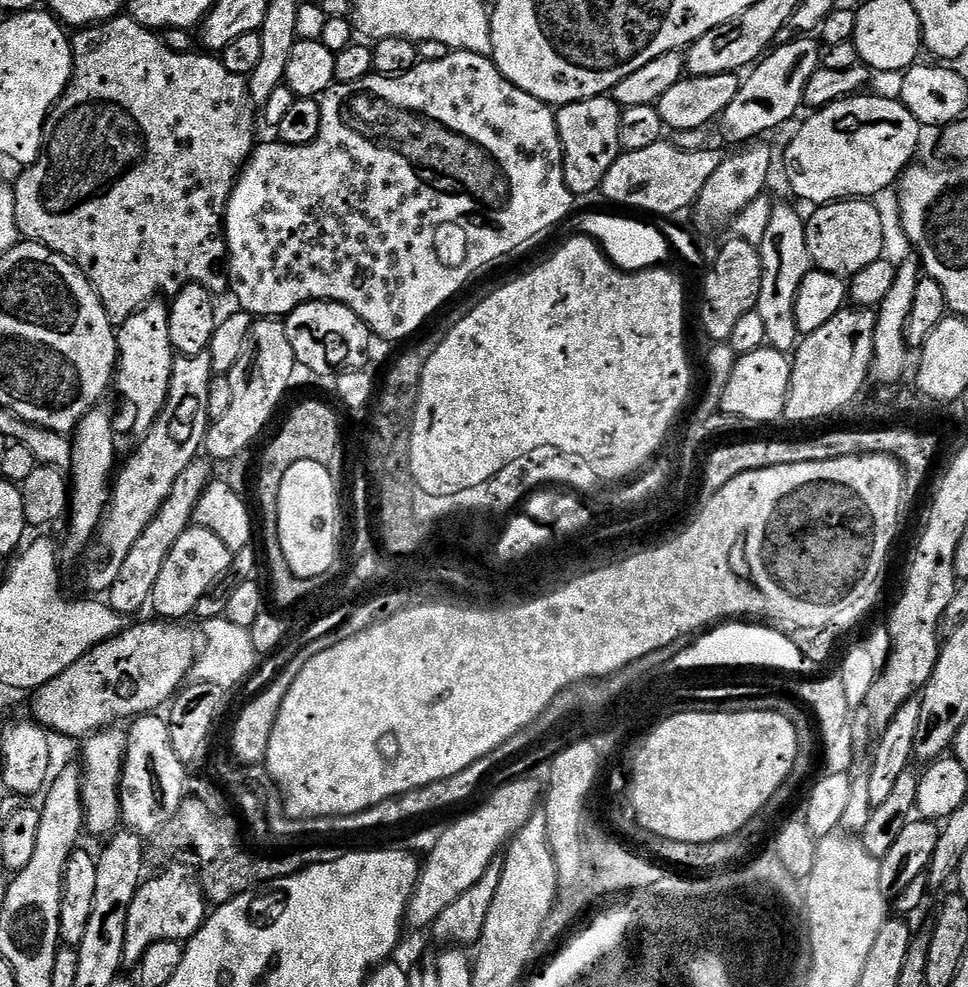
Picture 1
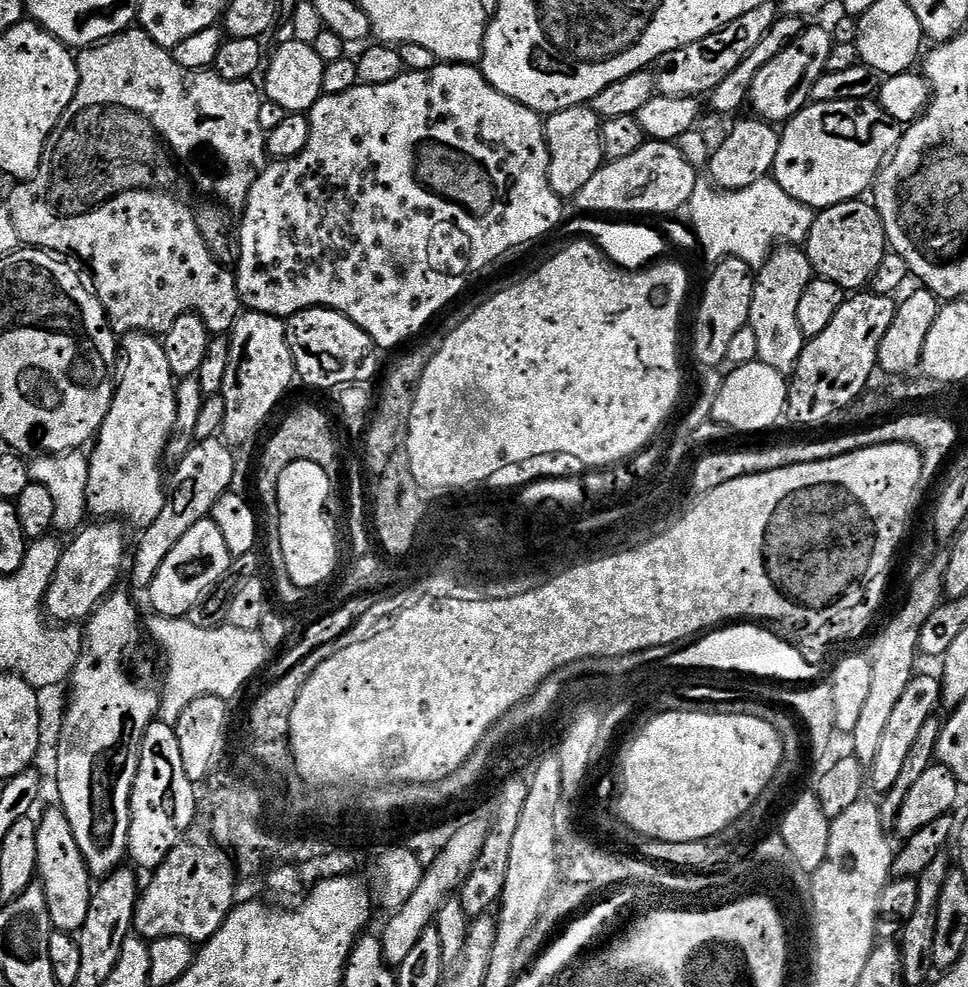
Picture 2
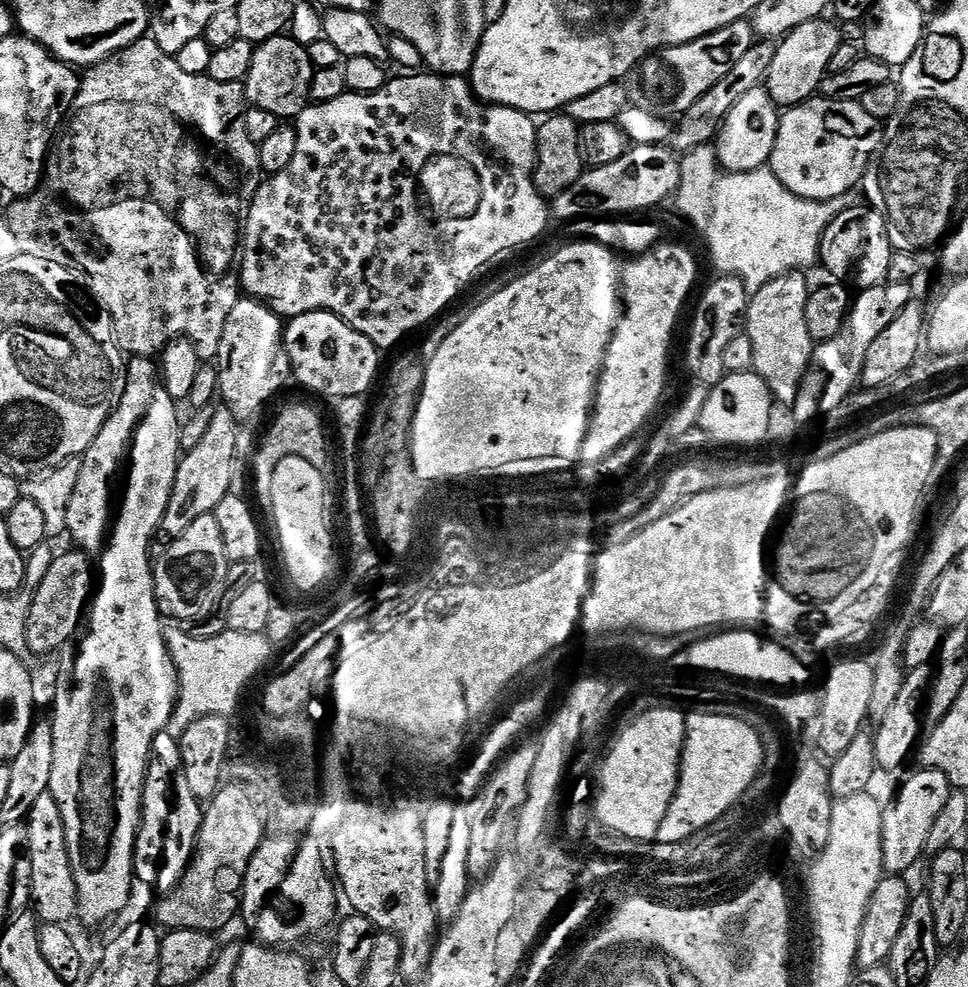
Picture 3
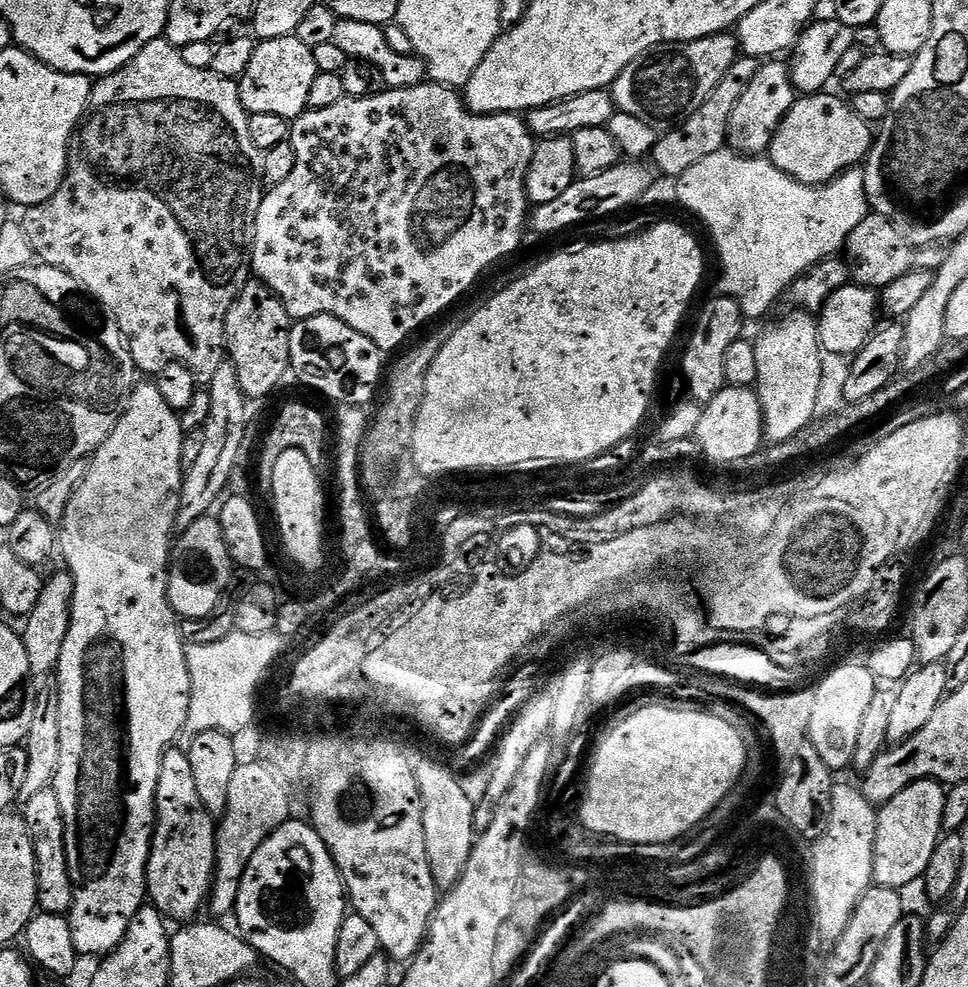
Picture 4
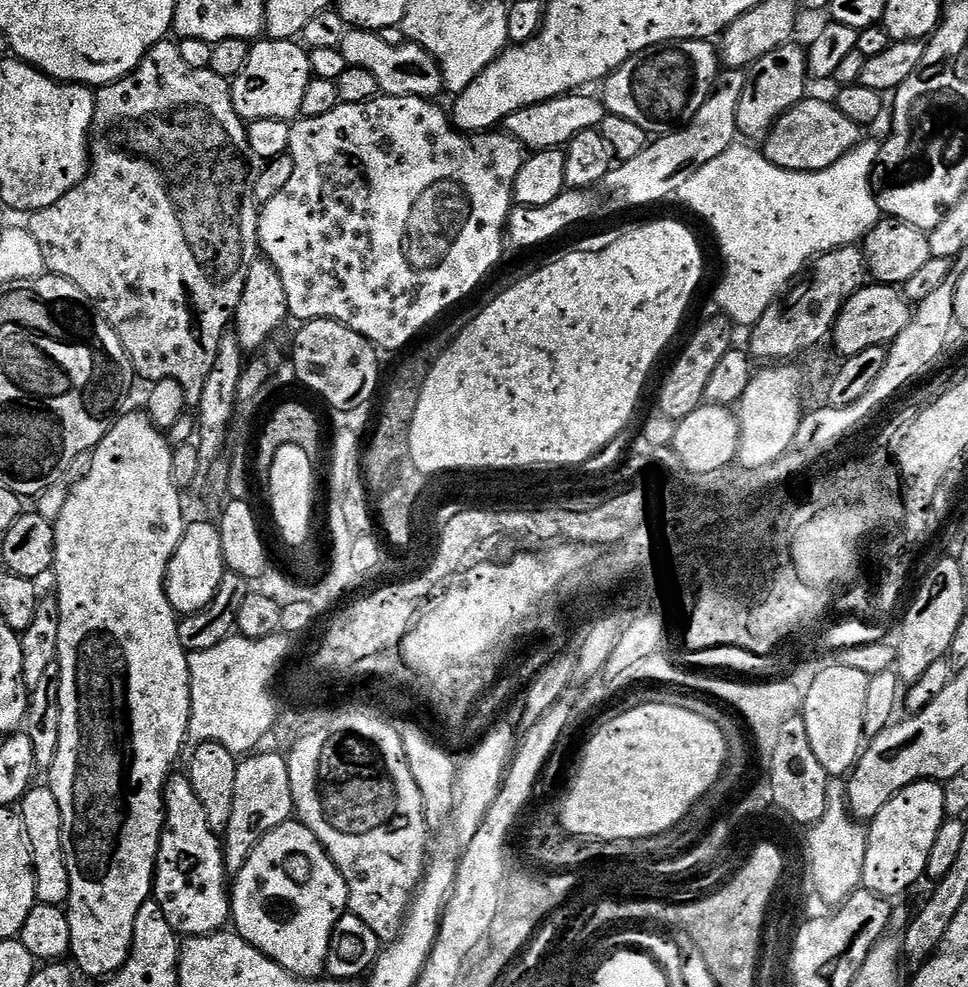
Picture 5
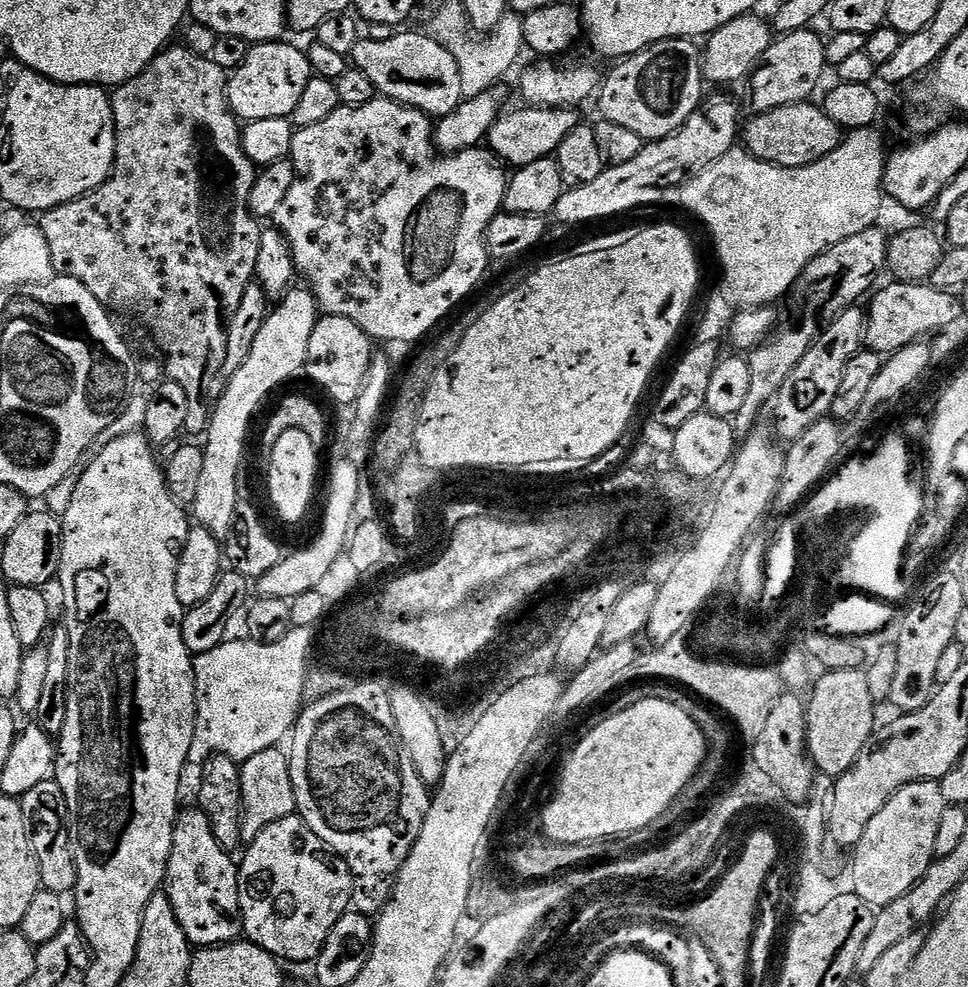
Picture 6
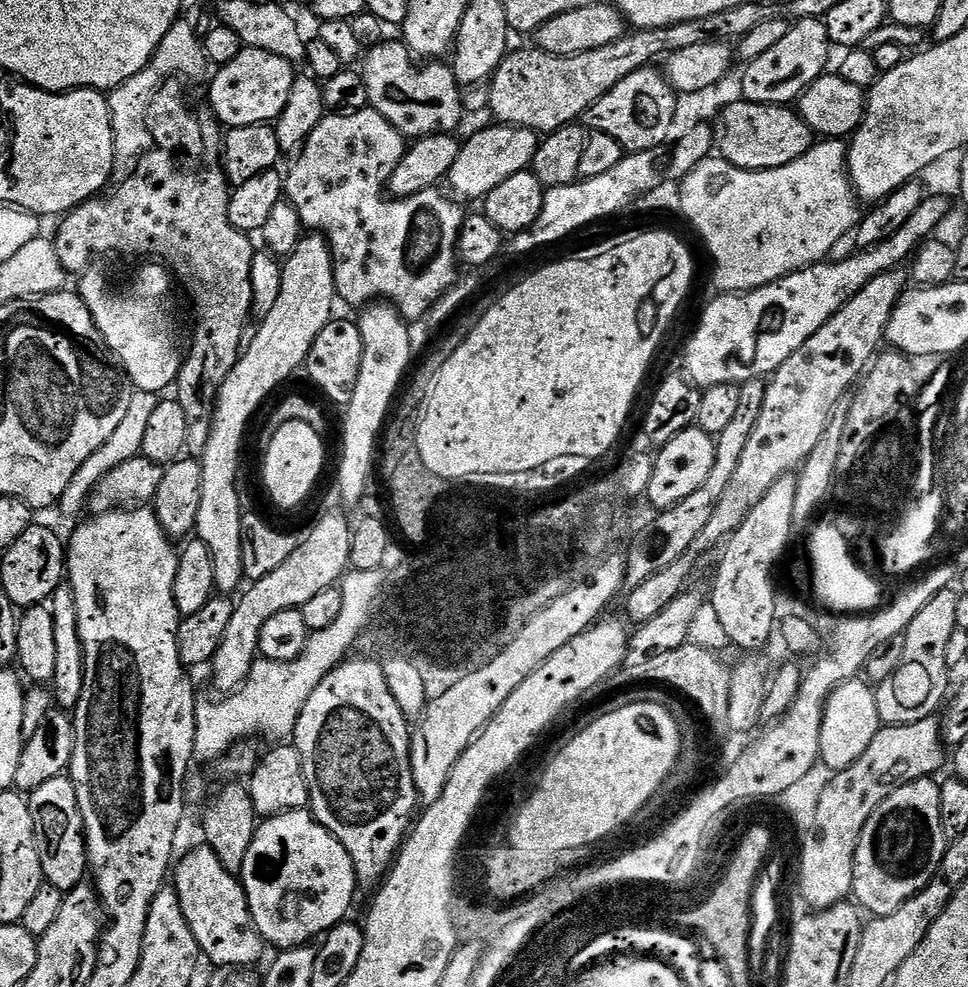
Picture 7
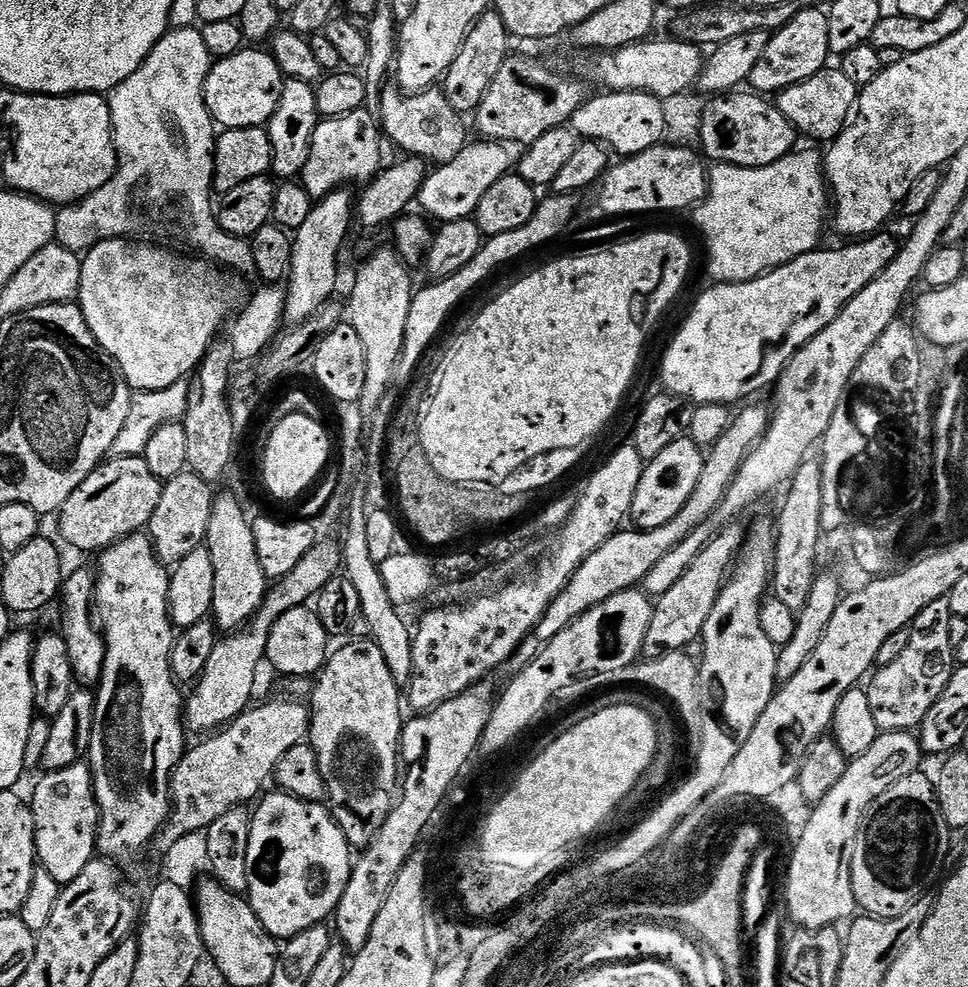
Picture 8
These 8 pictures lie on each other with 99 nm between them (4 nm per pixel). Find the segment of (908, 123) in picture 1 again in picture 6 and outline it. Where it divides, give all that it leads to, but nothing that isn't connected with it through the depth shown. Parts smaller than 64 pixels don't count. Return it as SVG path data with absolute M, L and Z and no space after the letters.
M819 103L791 104L778 110L758 112L742 124L742 144L757 160L777 164L779 168L810 166L840 145L842 129L832 121Z

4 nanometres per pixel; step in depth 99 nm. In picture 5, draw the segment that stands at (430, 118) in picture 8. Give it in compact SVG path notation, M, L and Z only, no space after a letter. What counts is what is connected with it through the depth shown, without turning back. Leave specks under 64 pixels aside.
M352 28L346 38L342 38L339 50L349 66L370 70L370 74L378 78L380 91L385 96L421 96L423 100L432 100L445 91L439 62L421 44L390 45L379 32Z

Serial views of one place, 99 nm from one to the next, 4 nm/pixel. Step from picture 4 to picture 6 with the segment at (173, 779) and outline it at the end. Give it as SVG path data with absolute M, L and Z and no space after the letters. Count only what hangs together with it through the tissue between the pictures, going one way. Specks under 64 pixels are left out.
M199 806L187 808L185 807L177 815L168 869L164 871L163 887L170 898L170 906L174 906L178 926L182 926L188 943L197 949L239 941L242 936L242 921L240 918L240 874L237 861L235 859L232 861L233 857L230 853L222 847L218 838L214 838L210 818L206 818L204 811Z

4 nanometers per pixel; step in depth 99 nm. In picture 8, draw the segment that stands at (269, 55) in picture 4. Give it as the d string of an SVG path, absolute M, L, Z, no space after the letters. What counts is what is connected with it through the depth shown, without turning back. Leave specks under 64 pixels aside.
M248 46L238 54L221 56L213 63L206 78L204 101L221 129L259 128L267 125L278 106L286 77L271 51L259 50L259 47Z

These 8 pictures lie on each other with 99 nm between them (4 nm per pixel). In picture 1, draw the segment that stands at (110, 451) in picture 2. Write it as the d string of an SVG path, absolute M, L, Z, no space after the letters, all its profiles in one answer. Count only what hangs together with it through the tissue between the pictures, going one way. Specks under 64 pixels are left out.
M164 302L147 304L123 320L116 333L114 388L120 391L121 398L136 411L136 428L140 434L147 432L156 421L170 390L174 353L170 342L168 309L169 305Z

